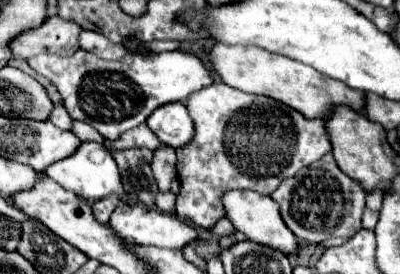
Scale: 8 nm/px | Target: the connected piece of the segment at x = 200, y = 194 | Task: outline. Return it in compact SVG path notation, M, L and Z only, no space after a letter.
M219 80L191 94L185 106L195 122L195 136L177 150L181 192L177 194L175 214L201 228L211 228L225 216L221 204L225 190L247 188L271 194L281 180L295 176L303 166L331 150L321 118L303 118L297 110L281 106L277 100L235 90Z

